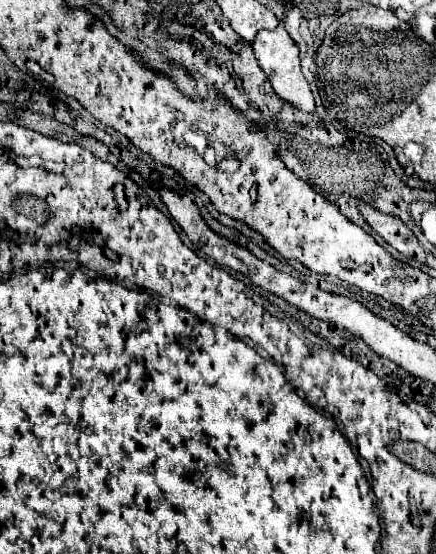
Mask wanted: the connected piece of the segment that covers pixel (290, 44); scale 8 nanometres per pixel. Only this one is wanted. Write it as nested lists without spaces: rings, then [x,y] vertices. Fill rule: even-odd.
[[[279,24],[273,32],[259,32],[257,38],[253,40],[253,52],[263,68],[263,72],[267,74],[267,78],[273,84],[273,90],[277,92],[279,98],[291,102],[293,106],[297,106],[299,110],[305,112],[313,112],[315,110],[315,100],[309,88],[309,82],[305,80],[303,72],[301,72],[301,64],[299,64],[299,48],[295,44],[295,40],[287,34],[285,26]]]

